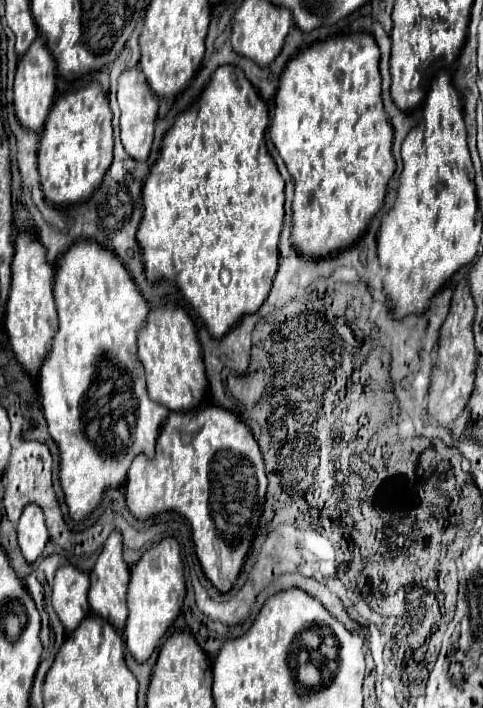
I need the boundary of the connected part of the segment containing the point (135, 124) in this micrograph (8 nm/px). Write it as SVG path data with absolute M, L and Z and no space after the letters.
M139 68L125 70L119 78L119 90L117 90L117 100L121 108L121 142L125 146L125 152L133 160L147 160L151 154L151 144L153 144L153 132L155 132L155 120L157 120L157 98L147 88L147 82L141 74Z

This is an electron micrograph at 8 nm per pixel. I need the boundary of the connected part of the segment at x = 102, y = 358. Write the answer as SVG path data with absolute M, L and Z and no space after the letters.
M79 240L57 262L53 294L59 314L59 332L39 372L41 404L49 434L61 452L59 478L69 514L75 522L83 522L99 508L107 490L125 484L127 470L135 456L153 456L155 440L159 438L161 424L167 420L169 410L147 394L145 370L137 356L137 336L145 326L149 306L121 260L91 240Z

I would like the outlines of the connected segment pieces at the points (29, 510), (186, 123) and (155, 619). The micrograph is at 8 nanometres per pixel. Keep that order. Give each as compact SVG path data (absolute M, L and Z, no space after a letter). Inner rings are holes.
M35 504L27 506L21 514L17 532L19 532L19 548L25 560L33 564L43 554L43 548L49 542L49 532L45 526L43 510Z
M221 66L211 82L207 84L205 92L201 94L201 98L189 108L185 110L181 116L177 116L173 128L165 134L163 138L163 148L161 148L161 156L155 162L155 166L151 168L145 184L143 184L143 220L137 232L137 242L143 250L143 264L145 264L145 276L151 282L161 282L161 280L171 280L177 284L179 292L183 294L183 298L199 312L199 316L203 318L203 322L207 324L211 336L215 336L217 340L221 340L245 314L253 314L259 310L259 306L267 300L273 278L277 274L277 260L279 260L279 250L277 250L277 242L279 242L279 234L281 234L281 226L283 226L283 206L285 206L285 182L277 170L277 164L273 162L273 158L267 152L265 146L265 130L269 124L269 116L267 116L267 108L263 104L263 100L259 98L257 90L253 88L253 84L245 78L245 74L235 68L235 66ZM227 270L229 272L229 282L225 284L221 280L221 272Z
M165 538L161 544L149 548L143 558L131 568L129 582L129 620L125 626L125 644L137 662L145 662L159 640L167 632L167 628L181 614L181 606L185 600L185 580L183 580L183 564L179 556L179 544L175 538Z

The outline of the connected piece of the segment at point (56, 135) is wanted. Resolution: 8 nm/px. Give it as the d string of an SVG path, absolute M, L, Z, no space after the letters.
M99 82L61 94L45 122L39 144L39 176L45 200L57 206L81 204L89 200L103 182L113 160L113 128L109 98Z

